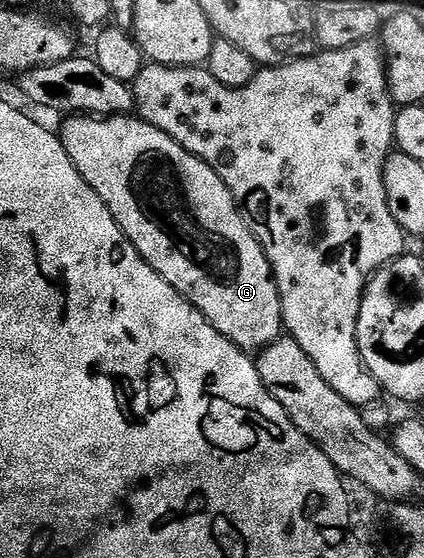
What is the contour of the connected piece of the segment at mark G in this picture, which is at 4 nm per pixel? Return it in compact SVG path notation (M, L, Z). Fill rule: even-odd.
M71 115L66 118L61 132L61 140L65 151L73 159L77 171L93 187L93 191L105 203L107 210L113 215L113 219L121 227L121 231L131 240L132 247L143 256L144 261L155 270L159 276L165 278L178 293L182 293L212 325L222 337L228 337L238 349L244 351L262 351L274 341L280 340L284 332L283 308L279 298L279 288L275 286L275 279L271 275L271 264L267 261L265 251L261 243L256 239L254 231L248 225L246 217L243 216L235 196L225 187L225 183L201 158L195 157L187 149L183 149L165 131L153 127L147 121L136 119L131 115L120 115L118 117L92 117L90 115Z

